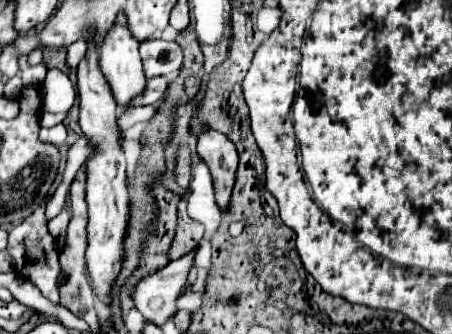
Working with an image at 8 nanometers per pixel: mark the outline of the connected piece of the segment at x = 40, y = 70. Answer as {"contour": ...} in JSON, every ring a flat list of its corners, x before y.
{"contour":[[20,56,18,66,20,66,20,76,22,76,24,84,40,84,40,82,44,82,44,76,46,76,46,66,44,64,30,66,28,56]]}

